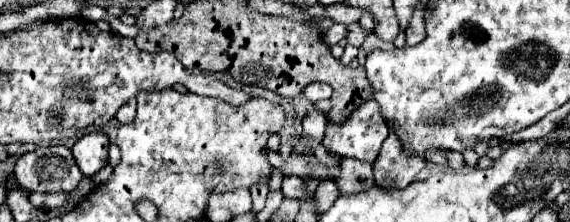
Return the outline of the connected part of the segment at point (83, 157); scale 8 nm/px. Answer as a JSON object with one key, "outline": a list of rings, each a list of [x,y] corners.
{"outline":[[[102,132],[86,134],[72,146],[74,160],[84,176],[92,178],[98,170],[102,170],[108,164],[108,146],[108,136]]]}

